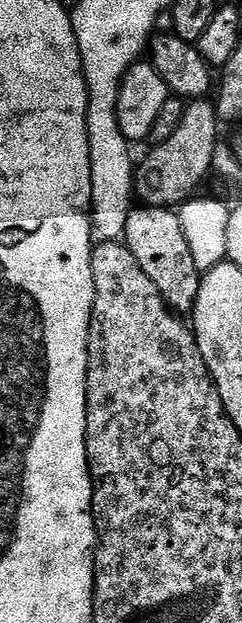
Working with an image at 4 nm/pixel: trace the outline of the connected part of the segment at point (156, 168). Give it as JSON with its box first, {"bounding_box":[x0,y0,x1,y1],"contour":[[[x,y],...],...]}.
{"bounding_box":[134,100,220,209],"contour":[[[191,100],[176,132],[169,139],[164,139],[164,143],[154,145],[144,163],[136,169],[134,191],[137,200],[142,205],[174,209],[193,198],[201,190],[198,188],[201,187],[202,180],[211,176],[214,168],[214,156],[220,144],[218,125],[220,126],[220,118],[213,100]]]}

